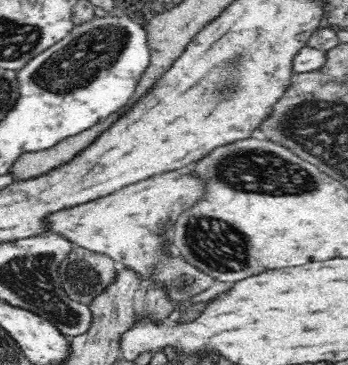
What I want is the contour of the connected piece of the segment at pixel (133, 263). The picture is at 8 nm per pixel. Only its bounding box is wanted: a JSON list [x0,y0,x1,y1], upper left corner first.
[45,170,213,303]

